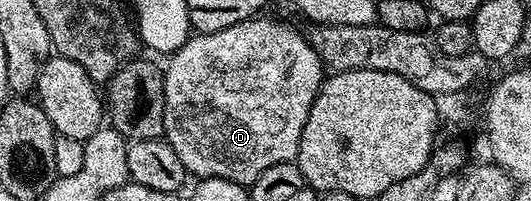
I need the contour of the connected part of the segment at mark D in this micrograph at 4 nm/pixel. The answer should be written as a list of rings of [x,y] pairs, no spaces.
[[[255,16],[211,34],[195,33],[164,66],[164,138],[191,175],[249,184],[272,164],[293,162],[314,98],[322,89],[324,65],[302,30]]]

